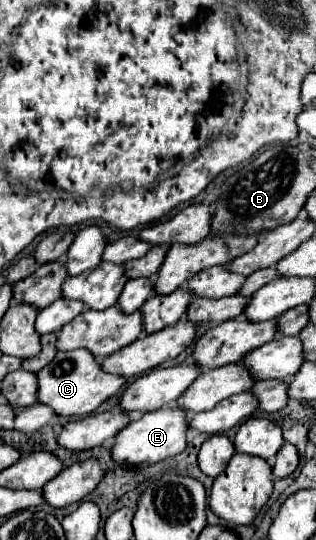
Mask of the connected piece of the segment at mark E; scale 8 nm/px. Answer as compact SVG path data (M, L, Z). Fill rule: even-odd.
M177 405L155 409L155 413L143 413L139 419L131 421L123 431L119 431L111 453L113 459L119 463L131 463L131 465L157 463L187 449L187 431L189 431L187 411L183 411Z

